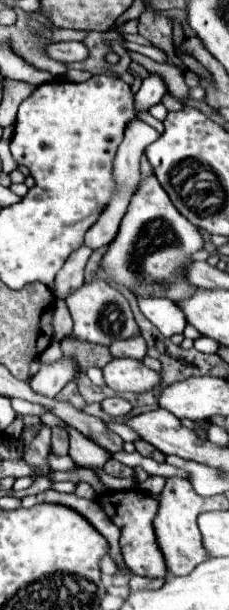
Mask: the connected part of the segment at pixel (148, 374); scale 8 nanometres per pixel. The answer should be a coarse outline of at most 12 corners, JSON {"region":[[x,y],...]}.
{"region":[[113,358],[103,378],[115,392],[147,392],[161,382],[141,360]]}

